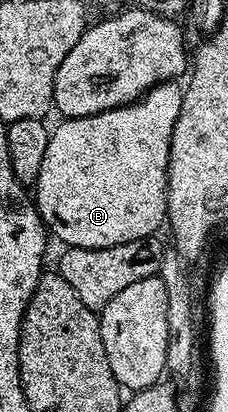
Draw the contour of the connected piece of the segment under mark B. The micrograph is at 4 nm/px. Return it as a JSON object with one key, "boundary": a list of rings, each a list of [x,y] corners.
{"boundary":[[[164,81],[134,101],[132,105],[122,105],[116,109],[110,109],[97,115],[88,117],[69,117],[60,120],[56,129],[50,130],[51,138],[49,147],[45,147],[45,159],[41,162],[41,175],[37,175],[33,186],[33,200],[39,209],[39,214],[44,225],[59,241],[64,241],[64,246],[76,249],[100,249],[101,247],[117,247],[121,243],[133,243],[146,237],[155,237],[159,228],[164,228],[167,220],[167,168],[169,167],[169,151],[173,139],[173,127],[177,123],[177,115],[181,115],[181,103],[183,102],[183,89],[175,81]]]}

